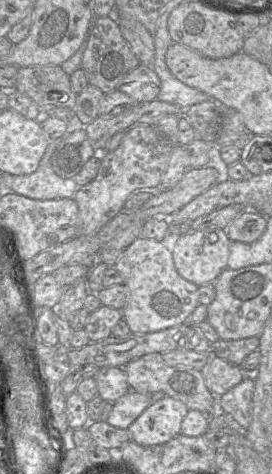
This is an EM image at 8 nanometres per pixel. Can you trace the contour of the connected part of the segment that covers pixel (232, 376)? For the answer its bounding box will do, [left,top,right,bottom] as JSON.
[200,356,243,396]

